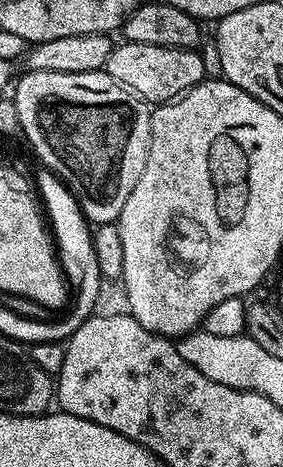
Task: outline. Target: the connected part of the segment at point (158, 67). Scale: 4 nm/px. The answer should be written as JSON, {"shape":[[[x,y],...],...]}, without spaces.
{"shape":[[[122,43],[114,45],[108,56],[105,70],[121,86],[125,86],[152,106],[179,99],[190,88],[196,88],[198,84],[202,84],[208,75],[202,58],[198,56],[200,53],[194,48]]]}

